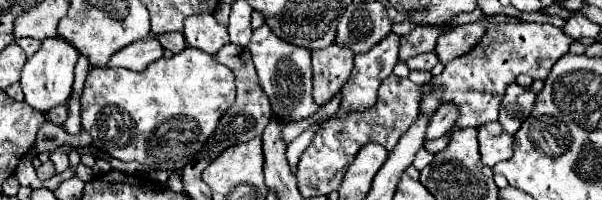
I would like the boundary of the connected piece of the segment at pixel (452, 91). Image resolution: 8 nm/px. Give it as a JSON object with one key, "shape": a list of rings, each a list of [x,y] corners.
{"shape":[[[492,23],[480,43],[466,55],[450,61],[438,77],[422,87],[422,97],[442,87],[442,103],[454,103],[458,119],[450,131],[464,127],[480,127],[488,121],[498,121],[498,107],[504,99],[506,85],[514,83],[520,73],[532,79],[546,79],[554,63],[568,53],[572,37],[562,29],[544,23]]]}

